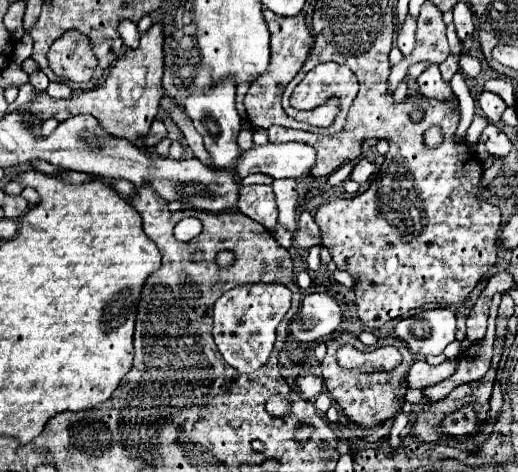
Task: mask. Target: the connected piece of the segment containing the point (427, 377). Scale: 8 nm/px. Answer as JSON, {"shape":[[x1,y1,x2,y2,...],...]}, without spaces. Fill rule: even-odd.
{"shape":[[458,358,446,360,438,366,428,366,424,360,418,360,408,372,408,386,422,390,426,386,434,386,442,380,448,380,456,372,456,364,458,364]]}

